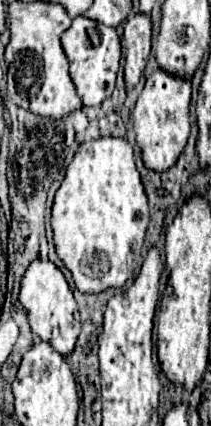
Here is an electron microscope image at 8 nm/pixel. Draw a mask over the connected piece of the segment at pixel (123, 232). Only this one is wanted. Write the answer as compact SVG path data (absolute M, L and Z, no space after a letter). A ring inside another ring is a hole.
M98 137L84 141L72 163L66 169L66 177L56 191L52 205L52 231L56 253L70 269L76 287L82 293L98 293L108 287L122 287L134 273L134 245L142 245L148 227L148 199L136 167L134 149L126 137Z

